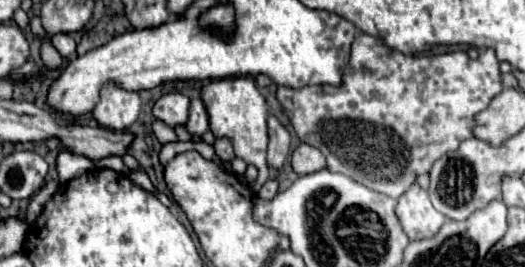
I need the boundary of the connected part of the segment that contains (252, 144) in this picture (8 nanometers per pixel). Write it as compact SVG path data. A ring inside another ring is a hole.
M230 77L212 81L202 89L202 99L206 99L206 109L210 111L210 131L214 137L230 137L234 143L236 157L244 159L250 165L256 165L258 179L250 185L250 189L256 193L262 183L270 177L270 167L266 161L266 149L268 149L268 103L264 95L258 91L256 83L248 77Z

